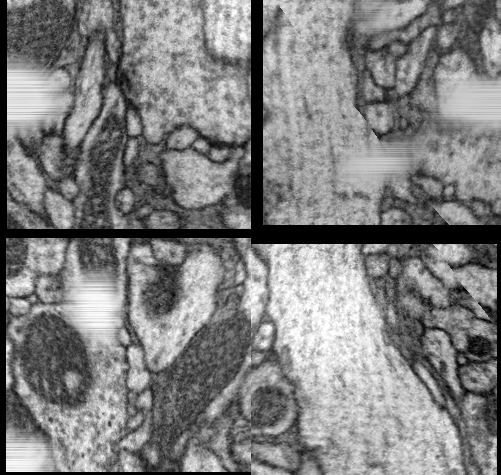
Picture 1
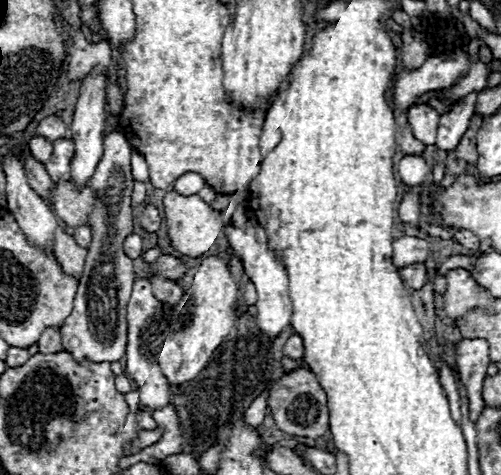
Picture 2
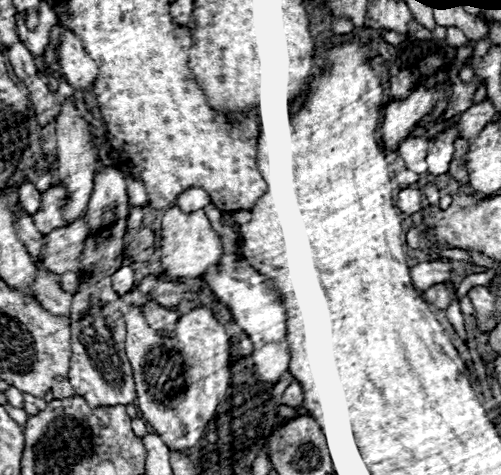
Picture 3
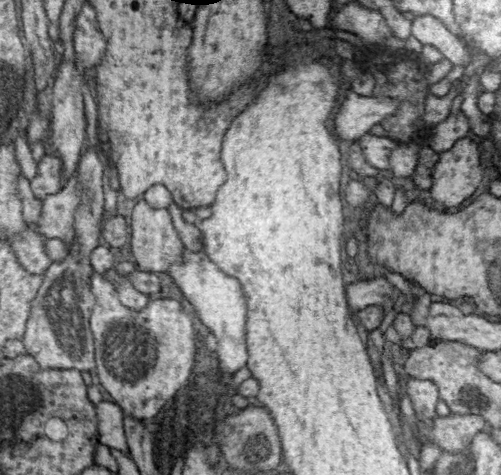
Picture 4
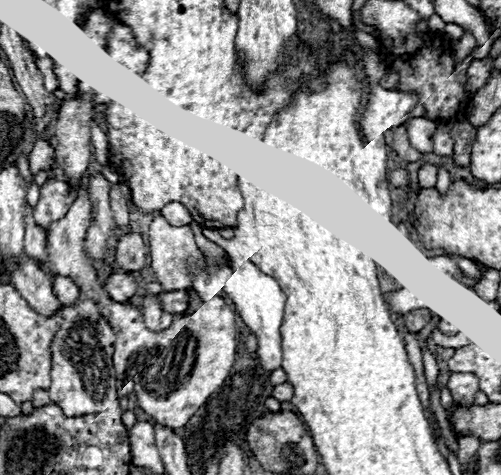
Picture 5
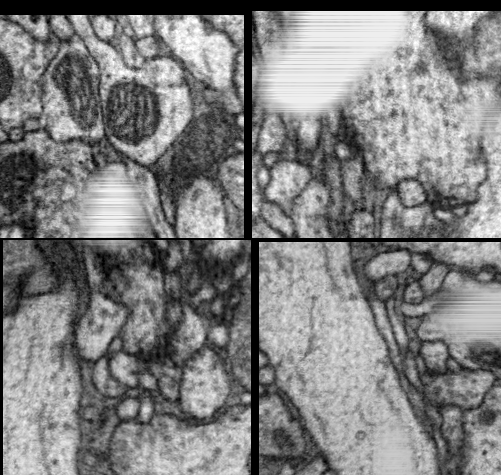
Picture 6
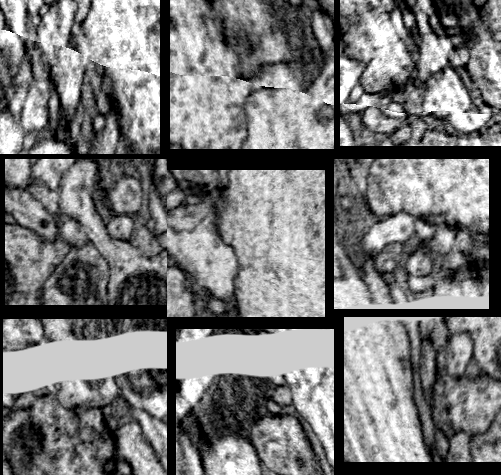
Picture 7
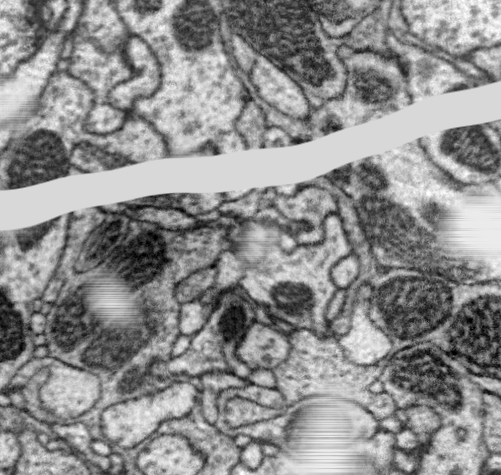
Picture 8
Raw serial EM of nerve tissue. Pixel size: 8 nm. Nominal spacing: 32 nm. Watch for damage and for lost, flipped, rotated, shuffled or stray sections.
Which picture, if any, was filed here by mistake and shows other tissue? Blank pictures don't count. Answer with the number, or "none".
8

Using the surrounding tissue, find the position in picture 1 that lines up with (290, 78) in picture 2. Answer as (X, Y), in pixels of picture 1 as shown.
(279, 24)

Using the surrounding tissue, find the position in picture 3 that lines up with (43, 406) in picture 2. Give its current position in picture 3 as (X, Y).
(70, 450)

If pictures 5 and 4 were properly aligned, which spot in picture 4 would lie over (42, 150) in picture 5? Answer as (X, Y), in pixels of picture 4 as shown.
(39, 121)

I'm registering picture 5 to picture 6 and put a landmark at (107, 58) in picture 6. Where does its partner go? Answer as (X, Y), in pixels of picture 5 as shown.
(124, 321)

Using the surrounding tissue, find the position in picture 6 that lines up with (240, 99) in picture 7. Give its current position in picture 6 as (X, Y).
(476, 130)

